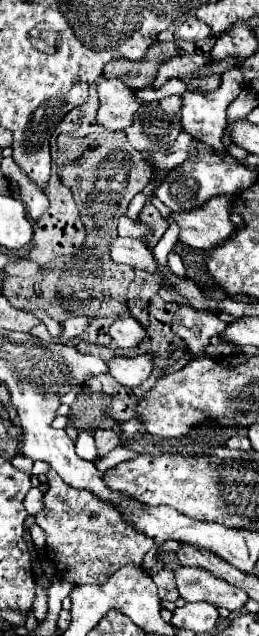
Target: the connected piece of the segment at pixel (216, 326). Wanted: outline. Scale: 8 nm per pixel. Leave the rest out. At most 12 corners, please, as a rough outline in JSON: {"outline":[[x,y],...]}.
{"outline":[[181,305],[171,331],[187,343],[191,361],[225,329],[213,311]]}

